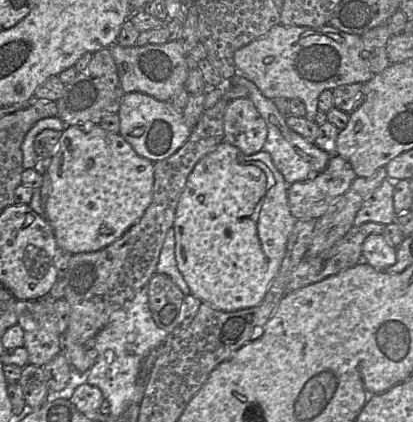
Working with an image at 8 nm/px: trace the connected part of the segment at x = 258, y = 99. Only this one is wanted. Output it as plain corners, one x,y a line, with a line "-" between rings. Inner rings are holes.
236,74
231,80
226,81
230,81
231,85
242,85
247,88
248,98
254,103
267,126
267,137
262,151
270,154
274,166
288,185
314,179
326,168
331,155
291,130
286,124
285,116
279,112
274,102
266,98
253,82
241,74

